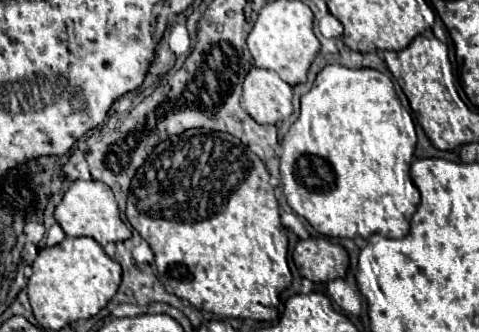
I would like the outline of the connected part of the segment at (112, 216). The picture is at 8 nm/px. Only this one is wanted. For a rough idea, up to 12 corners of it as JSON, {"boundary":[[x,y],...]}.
{"boundary":[[74,181],[54,217],[68,237],[102,247],[132,235],[112,189]]}

